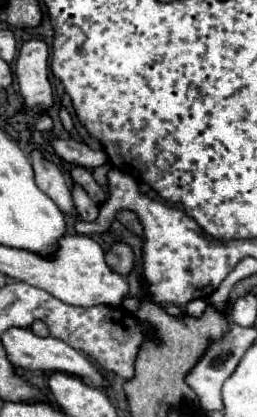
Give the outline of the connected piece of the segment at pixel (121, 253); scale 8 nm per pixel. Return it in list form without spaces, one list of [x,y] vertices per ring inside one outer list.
[[[123,242],[113,244],[111,250],[107,252],[107,258],[105,260],[107,260],[107,266],[113,272],[121,274],[121,276],[129,276],[129,272],[135,266],[135,254],[133,250],[127,244],[123,244]]]

